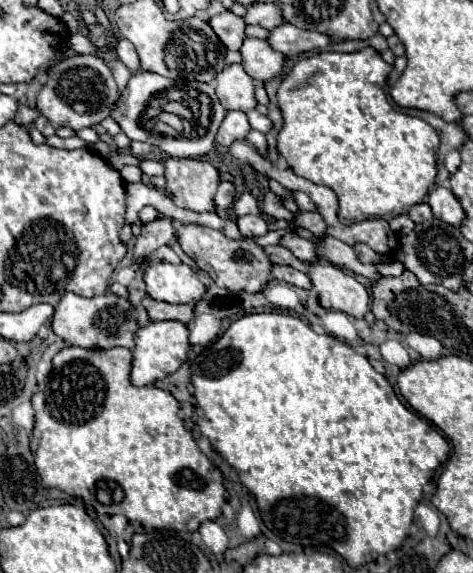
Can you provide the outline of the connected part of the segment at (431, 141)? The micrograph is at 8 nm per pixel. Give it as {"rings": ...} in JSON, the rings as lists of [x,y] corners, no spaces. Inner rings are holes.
{"rings":[[[364,47],[356,53],[316,53],[298,61],[276,93],[284,119],[276,139],[278,153],[298,177],[324,185],[336,193],[338,217],[344,225],[376,217],[392,221],[398,215],[406,215],[412,205],[424,201],[428,189],[434,185],[434,149],[440,139],[426,121],[400,113],[388,103],[384,85],[390,71],[392,65],[372,47]]]}

